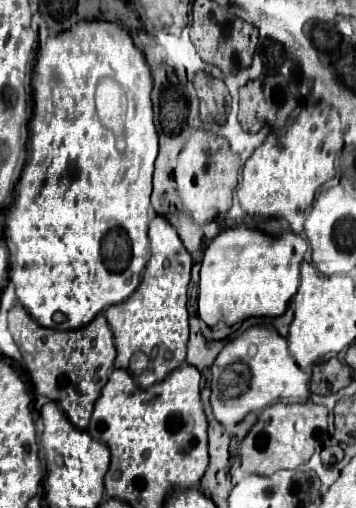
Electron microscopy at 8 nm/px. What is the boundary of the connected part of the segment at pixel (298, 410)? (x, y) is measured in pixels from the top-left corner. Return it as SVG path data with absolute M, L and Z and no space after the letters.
M314 402L274 404L258 412L256 424L240 442L240 466L246 474L272 476L282 468L296 468L310 460L316 446L328 440L328 410Z

